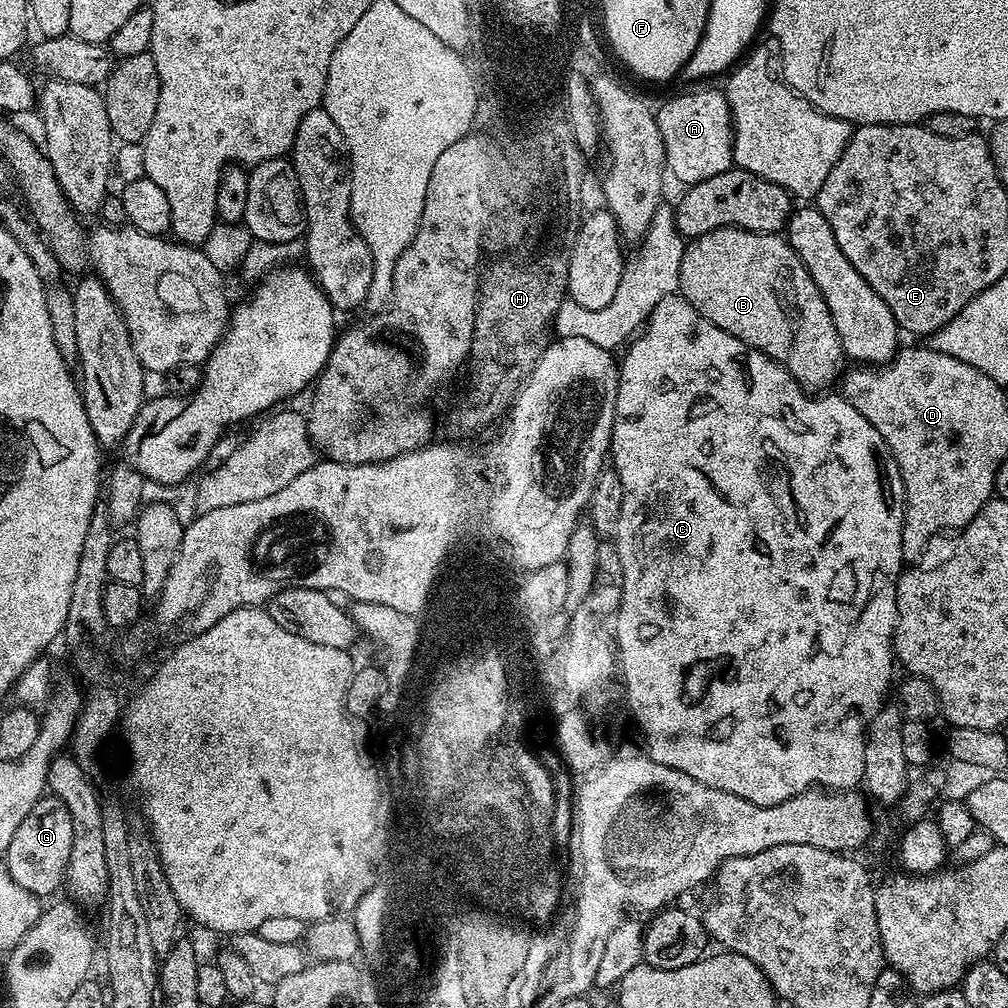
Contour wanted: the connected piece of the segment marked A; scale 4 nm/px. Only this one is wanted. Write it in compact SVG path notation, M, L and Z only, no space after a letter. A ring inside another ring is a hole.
M700 88L697 92L684 92L681 96L672 96L659 109L655 109L658 134L662 134L664 147L664 163L667 171L672 172L684 183L691 186L698 182L706 182L706 178L714 178L714 174L722 174L732 163L732 111L728 105L727 95L716 88Z

